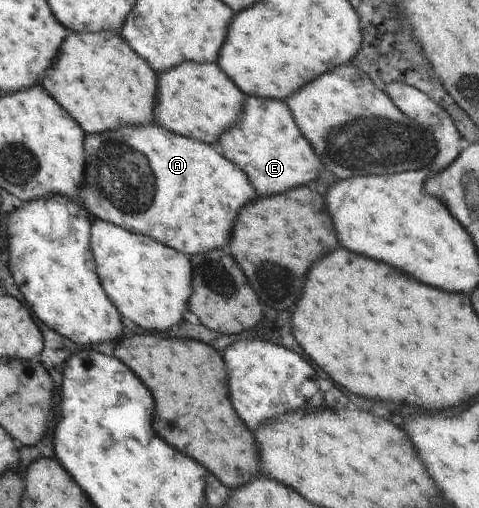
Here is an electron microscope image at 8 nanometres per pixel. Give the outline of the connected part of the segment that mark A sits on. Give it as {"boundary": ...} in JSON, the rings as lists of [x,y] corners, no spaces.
{"boundary":[[[158,123],[148,124],[147,126],[126,126],[120,129],[110,130],[101,134],[92,134],[84,138],[85,147],[85,166],[83,169],[83,185],[79,190],[79,198],[83,201],[84,207],[94,217],[113,223],[122,229],[131,231],[135,234],[142,234],[151,237],[161,244],[174,248],[182,252],[185,256],[190,257],[210,250],[227,249],[232,229],[235,226],[240,210],[250,202],[254,201],[257,195],[251,181],[247,175],[230,160],[227,160],[217,146],[205,144],[198,140],[193,140],[184,136],[176,135],[170,130],[164,129]]]}

